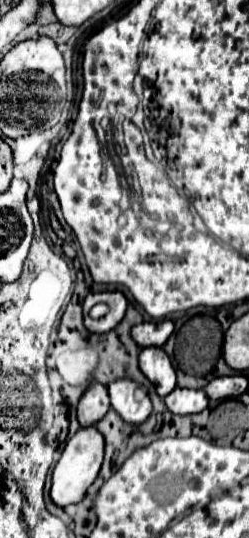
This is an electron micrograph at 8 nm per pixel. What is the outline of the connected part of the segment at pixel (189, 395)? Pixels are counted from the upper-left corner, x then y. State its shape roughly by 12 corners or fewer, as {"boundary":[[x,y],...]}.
{"boundary":[[176,387],[164,397],[170,413],[194,415],[208,407],[200,389]]}

